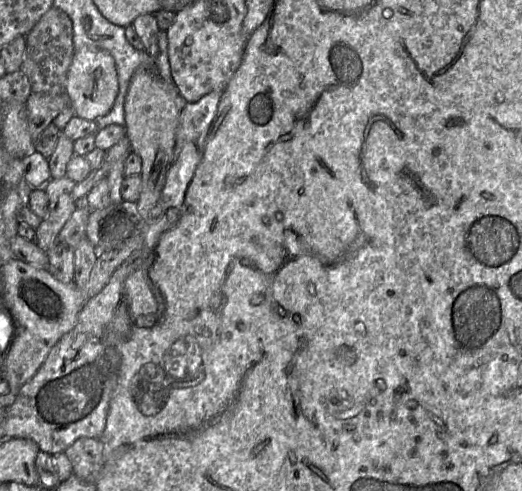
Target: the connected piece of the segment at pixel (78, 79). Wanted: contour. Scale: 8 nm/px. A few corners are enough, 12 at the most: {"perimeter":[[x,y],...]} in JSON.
{"perimeter":[[99,48],[74,52],[66,92],[76,116],[105,116],[116,65]]}

